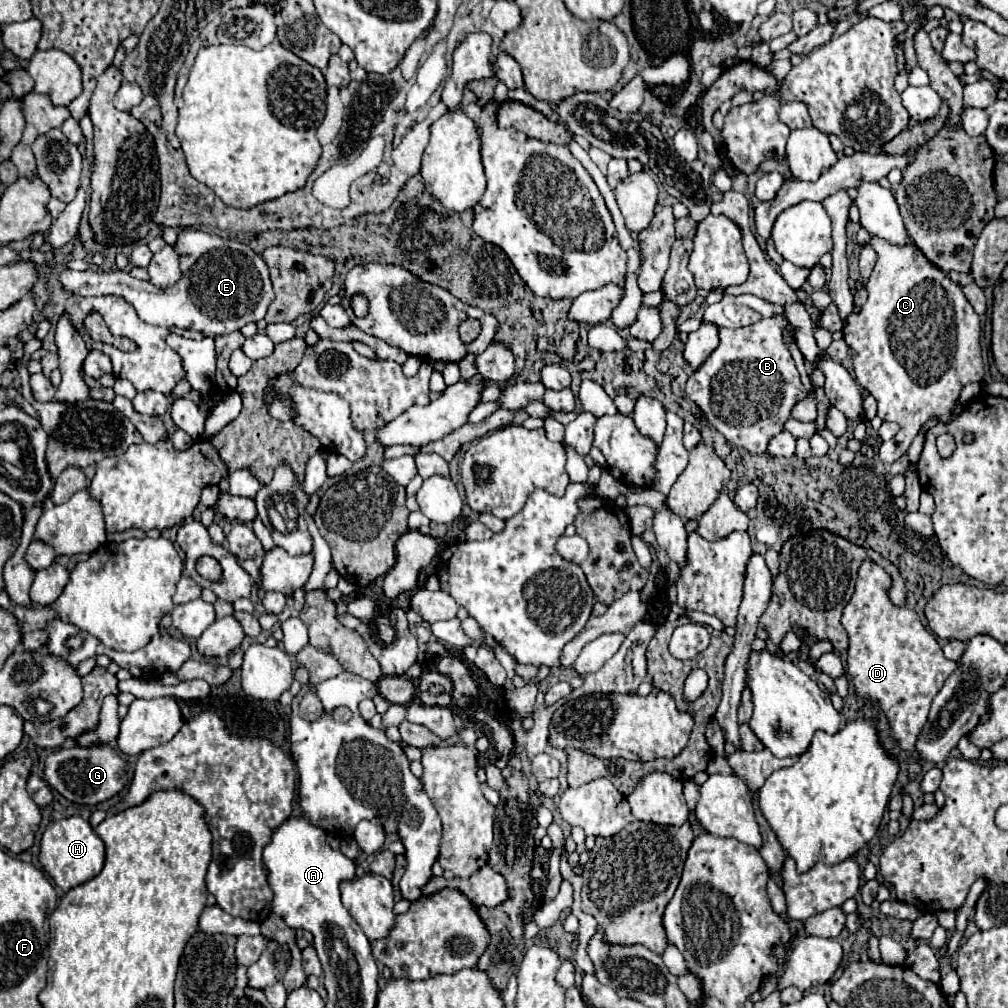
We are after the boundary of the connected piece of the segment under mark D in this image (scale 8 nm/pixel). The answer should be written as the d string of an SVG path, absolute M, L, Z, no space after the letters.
M865 560L859 568L855 592L853 592L851 600L847 602L843 616L841 616L841 624L849 636L847 674L851 676L857 696L873 700L875 706L885 712L885 716L889 720L891 738L895 738L903 750L913 750L917 736L927 720L931 700L935 698L935 694L941 690L945 680L955 672L955 668L959 664L953 660L947 660L943 656L943 650L941 650L935 634L923 626L923 622L915 610L895 606L889 600L889 594L887 594L889 588L891 588L891 576L873 560Z

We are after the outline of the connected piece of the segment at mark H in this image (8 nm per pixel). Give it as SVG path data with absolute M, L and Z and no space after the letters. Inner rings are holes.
M71 816L59 822L51 822L41 838L41 852L39 852L39 862L43 870L53 878L53 882L61 890L71 890L93 876L97 876L103 868L105 862L105 844L103 840L95 834L91 824L83 820L81 816Z

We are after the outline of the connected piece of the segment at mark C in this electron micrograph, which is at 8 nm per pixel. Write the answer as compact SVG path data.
M871 238L869 244L875 248L879 260L869 276L869 282L865 284L869 292L867 302L859 314L849 316L849 332L845 332L845 342L857 352L853 358L853 370L857 382L879 402L877 414L883 420L897 422L901 426L901 430L889 442L883 442L877 452L881 462L891 464L907 452L911 440L931 416L951 420L957 412L961 412L957 398L965 384L983 380L985 370L981 360L981 322L959 284L953 284L943 270L931 266L913 244L895 246L881 238Z

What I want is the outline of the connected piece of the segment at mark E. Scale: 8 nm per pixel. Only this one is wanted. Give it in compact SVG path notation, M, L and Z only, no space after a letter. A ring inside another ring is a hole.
M185 230L179 234L175 250L179 256L181 272L187 274L193 268L193 294L189 294L191 282L185 276L171 288L157 288L151 286L151 282L131 278L129 272L125 270L77 272L67 268L59 272L59 282L63 290L77 296L122 297L129 304L133 304L139 318L147 324L165 326L165 328L189 328L209 338L241 330L247 322L257 322L265 318L267 308L273 300L269 270L263 258L255 254L247 244L233 240L229 242L223 240L221 236L205 234L199 230Z

